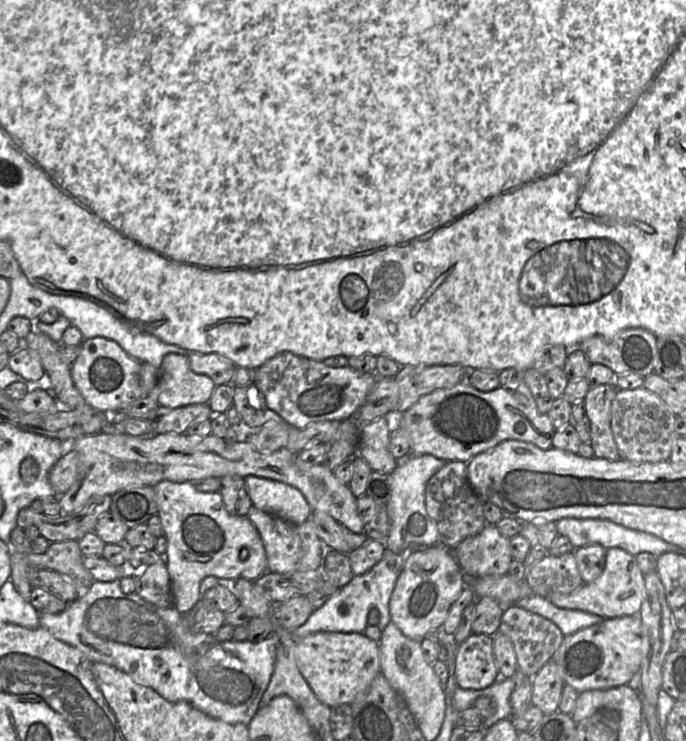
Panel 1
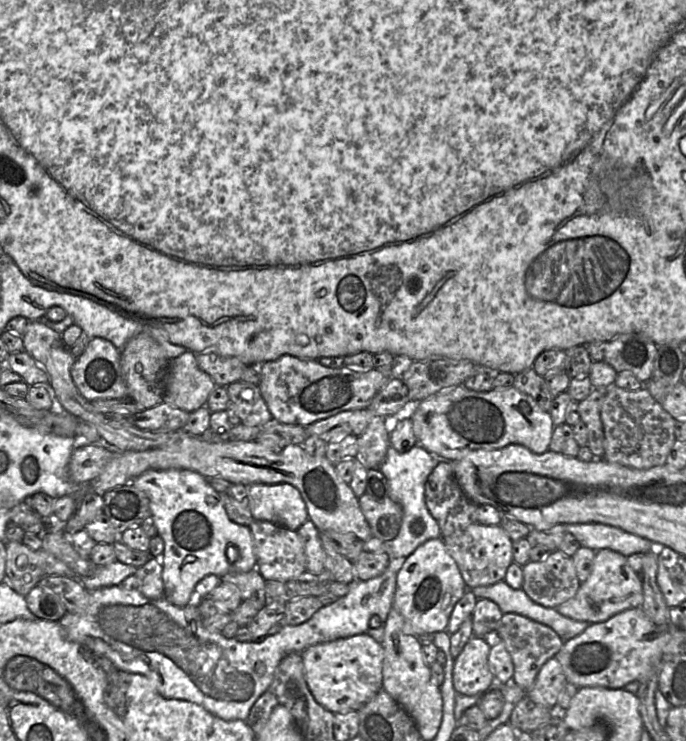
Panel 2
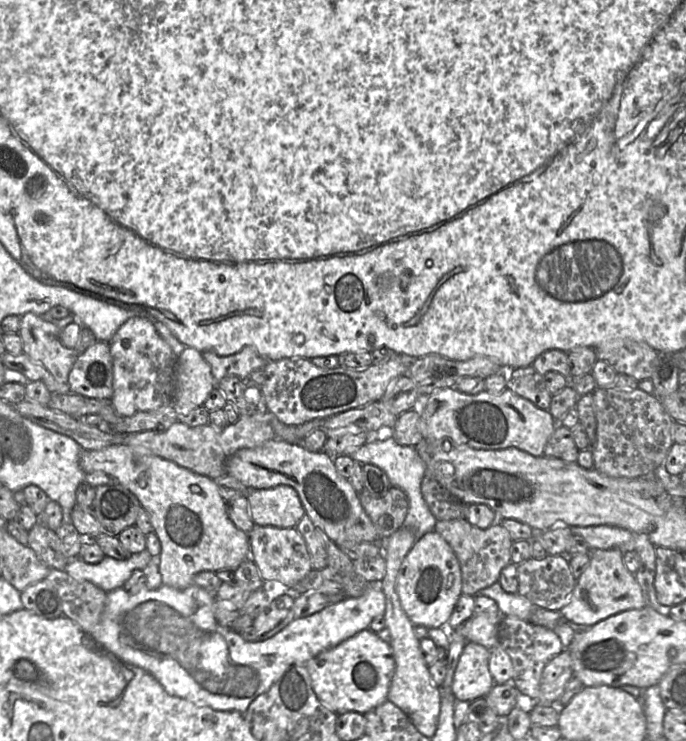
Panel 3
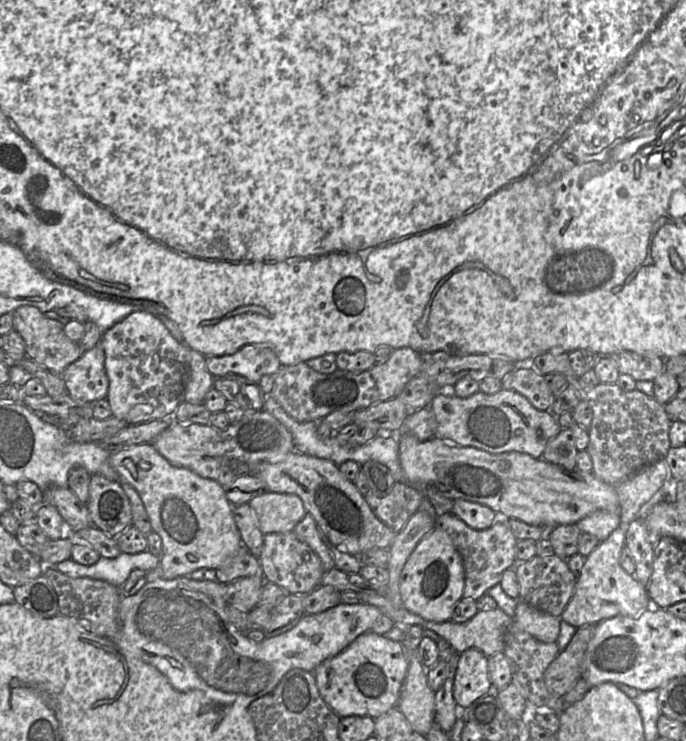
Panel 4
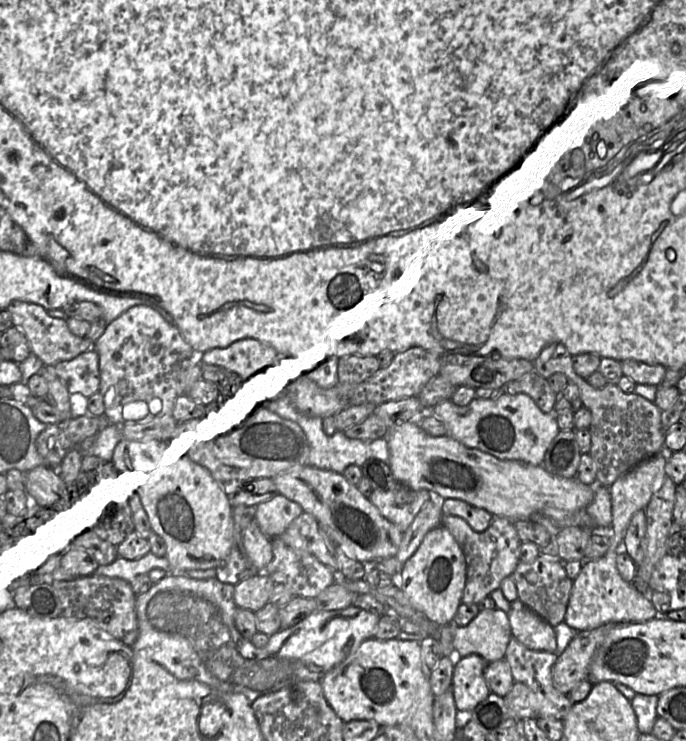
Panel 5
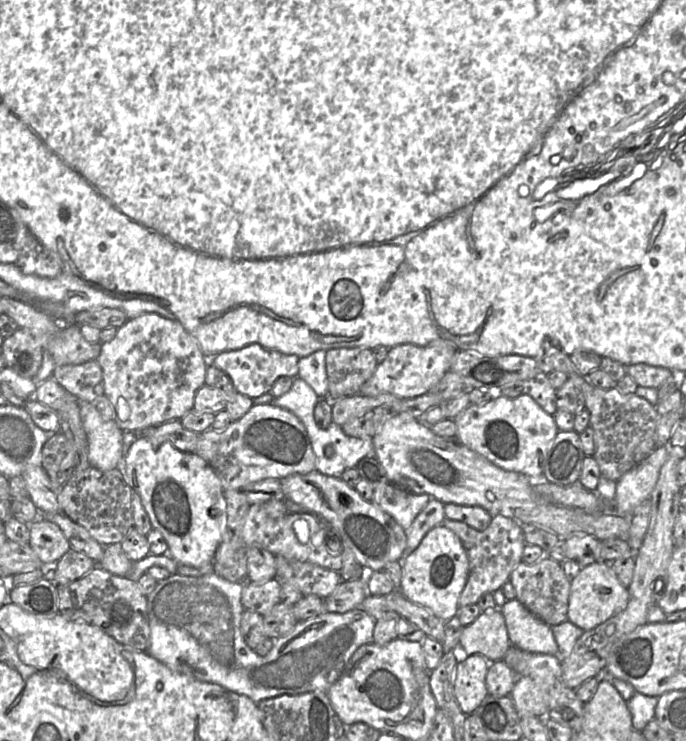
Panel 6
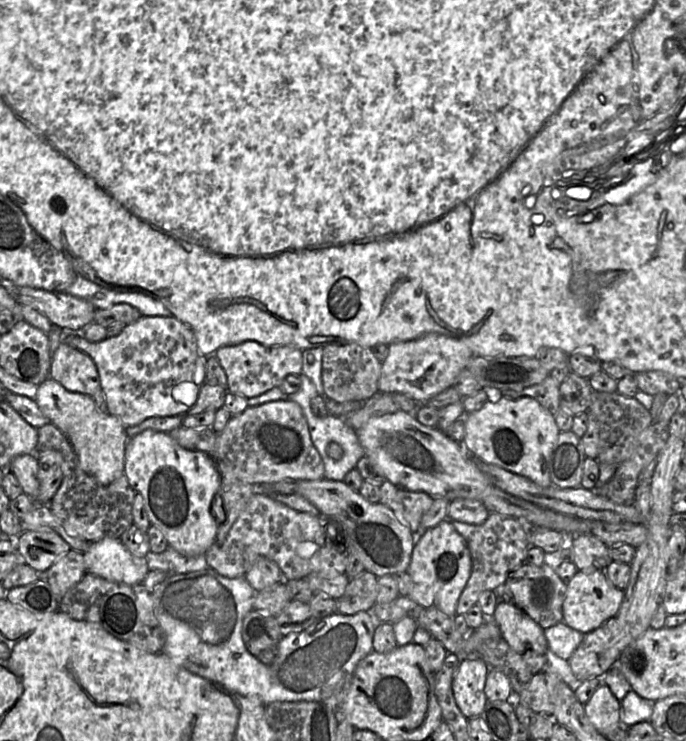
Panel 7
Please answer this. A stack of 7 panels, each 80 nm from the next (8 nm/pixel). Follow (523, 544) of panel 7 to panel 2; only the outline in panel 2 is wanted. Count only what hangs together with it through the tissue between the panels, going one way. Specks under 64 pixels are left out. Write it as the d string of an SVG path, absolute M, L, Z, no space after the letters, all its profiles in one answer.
M470 524L465 529L455 532L446 537L441 537L448 553L456 562L459 572L465 582L467 589L479 586L492 585L498 581L503 581L508 566L513 562L512 540L500 525Z

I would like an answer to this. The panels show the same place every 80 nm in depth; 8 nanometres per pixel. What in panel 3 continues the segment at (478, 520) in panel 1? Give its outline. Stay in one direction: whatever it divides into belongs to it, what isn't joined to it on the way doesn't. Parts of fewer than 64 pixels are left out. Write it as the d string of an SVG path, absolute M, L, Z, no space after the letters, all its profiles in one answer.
M431 475L424 476L421 492L437 520L465 519L467 505L456 499Z

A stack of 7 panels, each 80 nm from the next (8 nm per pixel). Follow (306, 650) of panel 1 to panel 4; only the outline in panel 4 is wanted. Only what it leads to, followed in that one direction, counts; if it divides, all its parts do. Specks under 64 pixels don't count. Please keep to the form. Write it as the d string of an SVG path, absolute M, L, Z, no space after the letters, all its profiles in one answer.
M369 630L341 652L321 662L313 675L320 696L340 718L352 715L377 718L397 707L407 668L403 644Z

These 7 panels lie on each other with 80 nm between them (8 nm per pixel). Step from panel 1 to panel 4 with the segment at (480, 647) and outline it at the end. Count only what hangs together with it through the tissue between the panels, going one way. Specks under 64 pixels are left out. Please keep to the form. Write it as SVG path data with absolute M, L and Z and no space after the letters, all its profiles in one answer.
M468 648L458 656L453 696L457 706L465 709L475 700L495 691L488 672L488 657L476 648Z

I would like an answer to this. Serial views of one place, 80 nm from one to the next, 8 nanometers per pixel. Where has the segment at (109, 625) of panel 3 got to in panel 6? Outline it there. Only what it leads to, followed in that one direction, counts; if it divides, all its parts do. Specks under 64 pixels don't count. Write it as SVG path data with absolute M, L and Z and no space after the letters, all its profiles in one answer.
M176 572L170 574L168 578L158 581L154 590L146 596L148 619L150 626L148 654L165 664L175 672L188 675L200 681L219 684L230 691L245 695L251 700L253 700L255 703L258 703L261 700L284 694L297 695L312 691L322 691L327 693L331 685L336 682L342 675L346 664L352 654L361 645L373 642L373 630L376 624L376 620L366 611L362 610L361 608L355 608L345 613L326 611L318 616L303 621L298 621L295 627L290 632L276 639L272 639L273 646L271 650L265 656L260 656L246 644L241 634L240 623L241 616L244 611L244 606L241 602L243 586L244 582L229 581L223 577L220 577L214 572L202 576L186 576Z

